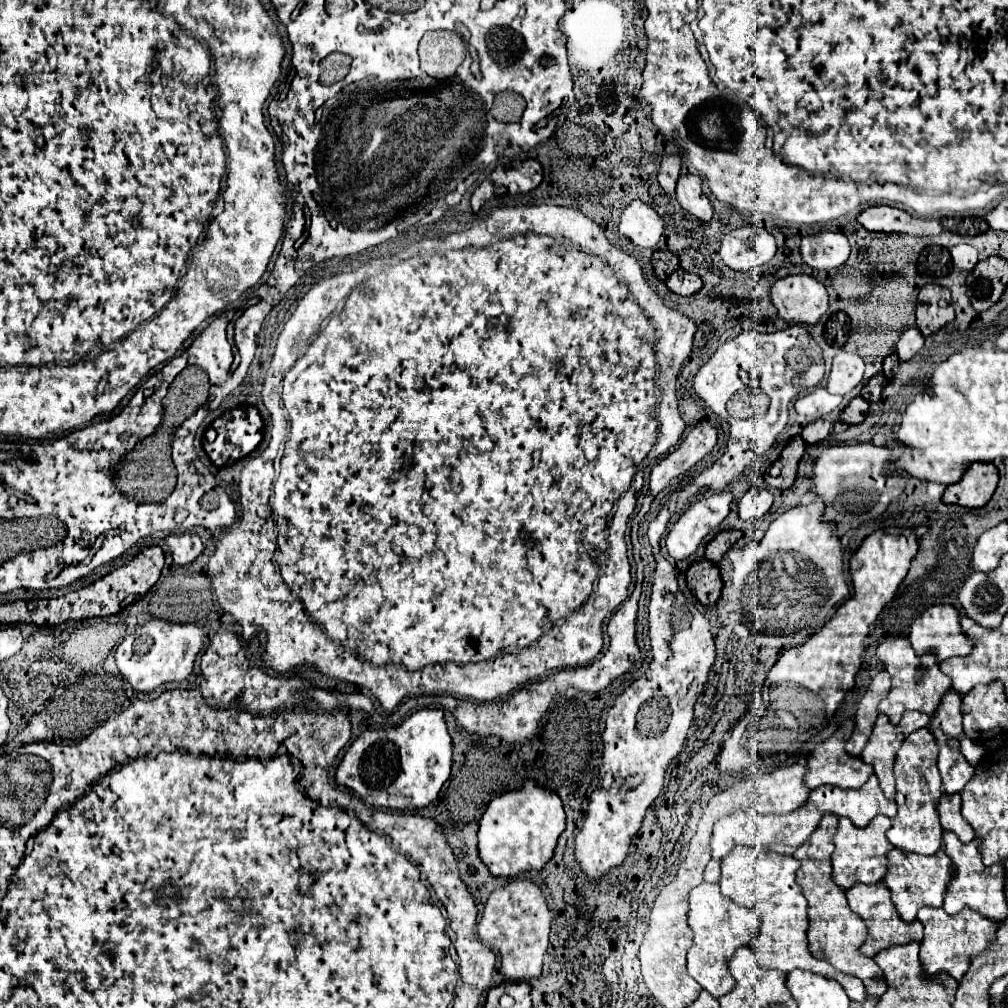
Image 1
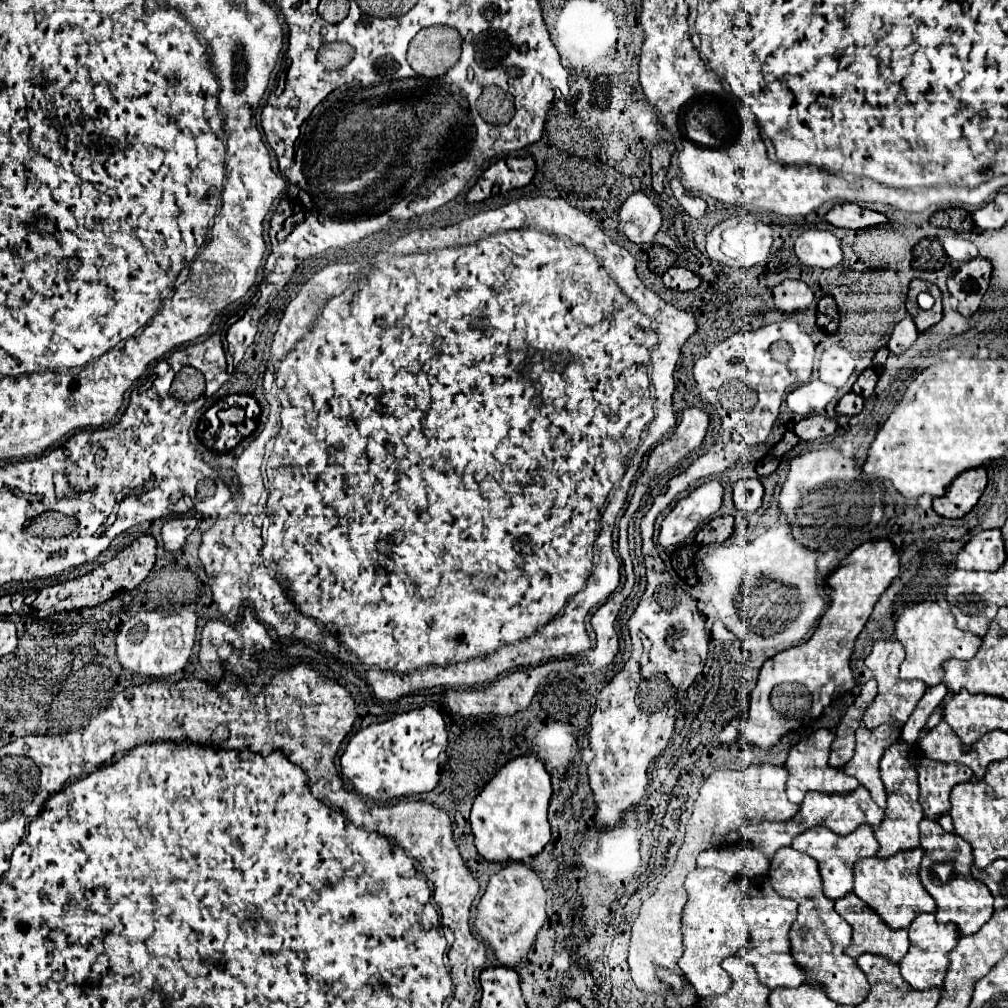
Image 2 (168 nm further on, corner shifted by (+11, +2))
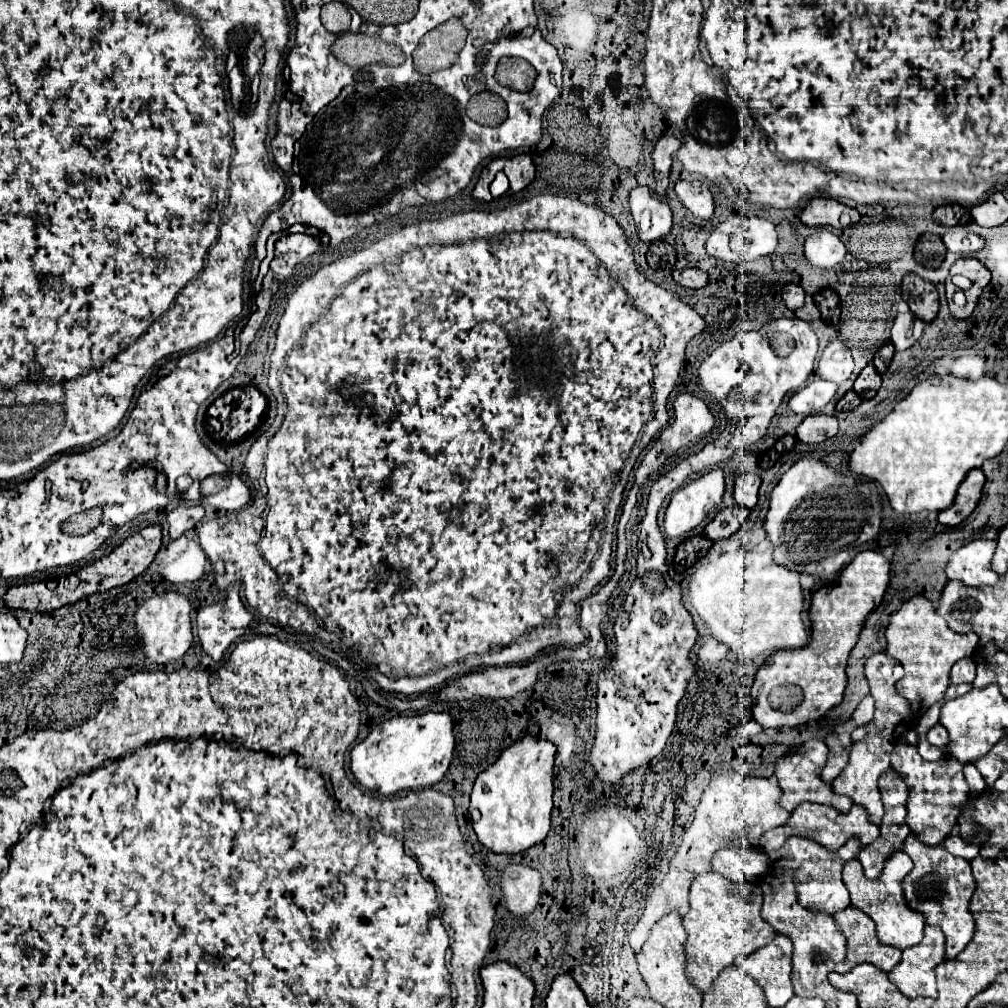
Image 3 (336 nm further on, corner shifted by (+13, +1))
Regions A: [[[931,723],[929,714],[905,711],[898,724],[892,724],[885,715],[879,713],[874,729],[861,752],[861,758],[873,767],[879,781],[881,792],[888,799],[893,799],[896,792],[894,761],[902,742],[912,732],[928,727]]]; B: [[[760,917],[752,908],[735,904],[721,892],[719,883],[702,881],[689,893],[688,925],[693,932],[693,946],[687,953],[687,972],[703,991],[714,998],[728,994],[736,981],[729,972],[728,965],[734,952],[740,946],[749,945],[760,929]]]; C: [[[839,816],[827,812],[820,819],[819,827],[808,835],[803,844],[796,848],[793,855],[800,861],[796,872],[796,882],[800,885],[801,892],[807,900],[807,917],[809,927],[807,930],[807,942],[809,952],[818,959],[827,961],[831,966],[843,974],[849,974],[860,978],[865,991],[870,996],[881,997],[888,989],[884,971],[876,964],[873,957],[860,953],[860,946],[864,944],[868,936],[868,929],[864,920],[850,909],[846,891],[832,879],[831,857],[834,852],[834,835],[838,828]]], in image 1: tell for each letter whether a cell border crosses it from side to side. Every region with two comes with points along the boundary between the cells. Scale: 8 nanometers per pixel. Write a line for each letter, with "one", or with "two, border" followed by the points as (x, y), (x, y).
A: one
B: one
C: one

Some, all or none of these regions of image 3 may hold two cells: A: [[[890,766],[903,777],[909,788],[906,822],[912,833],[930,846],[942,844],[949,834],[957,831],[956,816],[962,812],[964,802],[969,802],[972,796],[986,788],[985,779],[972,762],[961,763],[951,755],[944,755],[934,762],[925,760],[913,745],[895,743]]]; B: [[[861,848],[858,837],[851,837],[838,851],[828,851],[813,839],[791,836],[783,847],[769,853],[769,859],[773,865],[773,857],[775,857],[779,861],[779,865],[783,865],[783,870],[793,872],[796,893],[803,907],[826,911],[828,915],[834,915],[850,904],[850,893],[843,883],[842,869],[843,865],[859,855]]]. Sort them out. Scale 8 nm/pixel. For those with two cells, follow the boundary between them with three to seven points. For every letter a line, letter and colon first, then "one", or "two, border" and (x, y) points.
A: two, border (964, 763), (962, 767), (963, 776), (971, 796)
B: one

